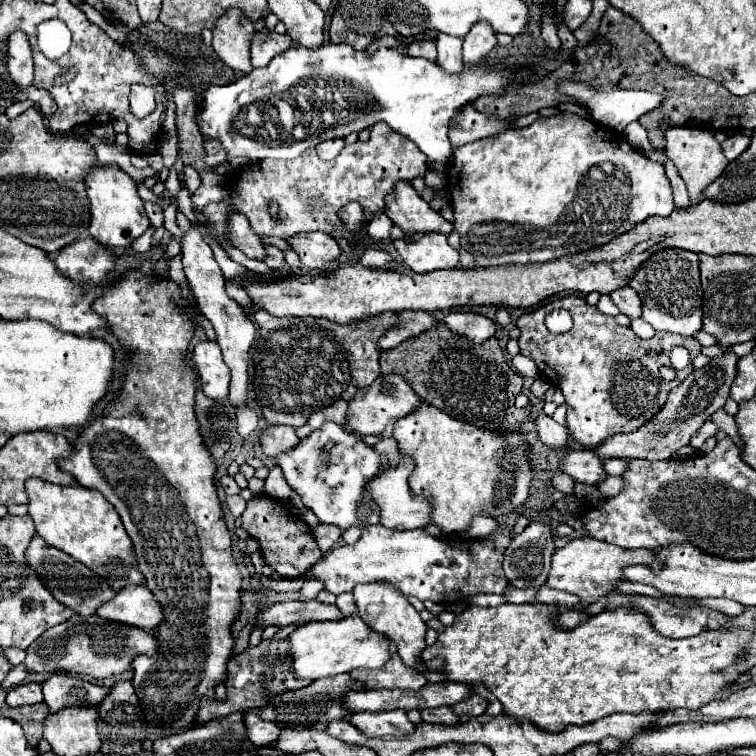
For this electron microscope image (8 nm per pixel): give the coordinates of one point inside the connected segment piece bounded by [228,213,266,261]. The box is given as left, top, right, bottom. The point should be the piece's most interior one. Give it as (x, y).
(242, 238)

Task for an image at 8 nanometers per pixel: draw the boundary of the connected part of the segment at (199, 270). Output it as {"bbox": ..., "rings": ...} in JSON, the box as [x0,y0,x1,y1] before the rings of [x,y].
{"bbox":[182,225,256,409],"rings":[[[192,225],[192,229],[182,237],[182,263],[184,263],[184,271],[186,271],[186,279],[196,295],[198,301],[198,309],[200,313],[214,325],[216,331],[216,341],[224,353],[224,361],[232,371],[232,381],[230,381],[230,393],[228,393],[228,401],[232,407],[240,409],[248,405],[248,384],[249,384],[249,352],[250,345],[254,341],[256,329],[254,323],[244,315],[242,307],[230,299],[224,291],[224,277],[222,271],[218,267],[218,263],[214,261],[212,249],[208,243],[204,243],[202,235],[198,233],[198,227]]]}

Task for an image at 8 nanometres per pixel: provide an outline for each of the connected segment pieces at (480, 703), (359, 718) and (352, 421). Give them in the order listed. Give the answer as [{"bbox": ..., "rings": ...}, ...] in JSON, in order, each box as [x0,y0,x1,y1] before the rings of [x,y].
[{"bbox":[452,693,488,717],"rings":[[[474,693],[470,699],[456,703],[452,709],[454,709],[454,713],[456,713],[456,715],[478,717],[478,715],[482,715],[482,713],[486,711],[486,707],[488,707],[488,701],[486,701],[484,697],[480,697],[480,695],[476,695],[476,693]]]},{"bbox":[348,711,414,737],"rings":[[[386,711],[386,713],[354,713],[348,721],[366,733],[368,737],[404,737],[414,731],[414,725],[408,721],[406,711]]]},{"bbox":[346,373,420,435],"rings":[[[390,373],[390,375],[380,375],[370,387],[358,391],[352,397],[352,401],[348,403],[346,417],[348,417],[348,425],[350,425],[352,431],[356,431],[360,435],[376,435],[376,433],[384,431],[384,427],[388,425],[388,421],[400,419],[400,417],[408,415],[418,405],[420,405],[420,397],[404,381],[404,377]]]}]

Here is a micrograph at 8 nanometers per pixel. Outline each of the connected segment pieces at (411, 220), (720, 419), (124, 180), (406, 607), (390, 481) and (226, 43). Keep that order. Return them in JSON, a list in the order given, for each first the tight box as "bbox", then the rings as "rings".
[{"bbox":[386,181,452,235],"rings":[[[398,181],[394,191],[386,195],[386,215],[406,233],[440,231],[448,235],[452,231],[452,223],[448,223],[438,211],[430,209],[408,181]]]},{"bbox":[710,409,742,449],"rings":[[[718,409],[710,419],[718,425],[718,429],[724,429],[724,431],[726,431],[726,435],[728,435],[728,437],[732,437],[732,441],[742,449],[742,441],[740,441],[740,437],[738,437],[736,423],[734,423],[734,417],[732,417],[732,415],[728,415],[724,409]]]},{"bbox":[84,167,150,247],"rings":[[[92,167],[84,173],[84,185],[90,199],[90,235],[108,247],[128,247],[148,227],[150,219],[144,211],[144,201],[136,193],[134,179],[120,167]]]},{"bbox":[352,583,442,671],"rings":[[[360,583],[352,589],[352,595],[356,599],[356,609],[358,615],[362,617],[362,621],[366,625],[370,625],[374,631],[388,635],[396,647],[398,647],[398,655],[402,657],[406,667],[416,667],[422,671],[440,671],[442,669],[442,661],[422,661],[422,649],[426,647],[426,623],[420,619],[420,613],[406,601],[406,597],[394,589],[392,585],[386,583]]]},{"bbox":[368,457,432,531],"rings":[[[400,457],[400,465],[396,469],[384,469],[374,481],[370,481],[368,489],[374,497],[374,501],[380,507],[380,515],[382,515],[382,525],[388,529],[398,529],[398,531],[408,531],[408,529],[422,529],[430,523],[430,513],[432,513],[432,505],[430,501],[426,501],[424,497],[414,495],[414,491],[408,485],[408,477],[414,469],[414,463],[410,461],[410,457]]]},{"bbox":[212,9,256,73],"rings":[[[226,9],[214,23],[212,33],[212,49],[224,65],[240,73],[250,73],[254,69],[250,63],[250,41],[256,29],[240,9]]]}]

